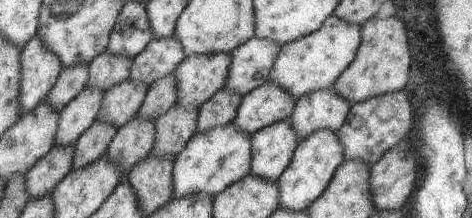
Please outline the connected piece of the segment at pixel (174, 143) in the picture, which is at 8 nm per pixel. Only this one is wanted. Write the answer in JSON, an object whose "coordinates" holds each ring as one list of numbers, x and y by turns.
{"coordinates":[[175,104,160,115,156,119,156,143,151,153,176,159,176,155,197,135,198,117,198,108,184,108,181,104]]}

